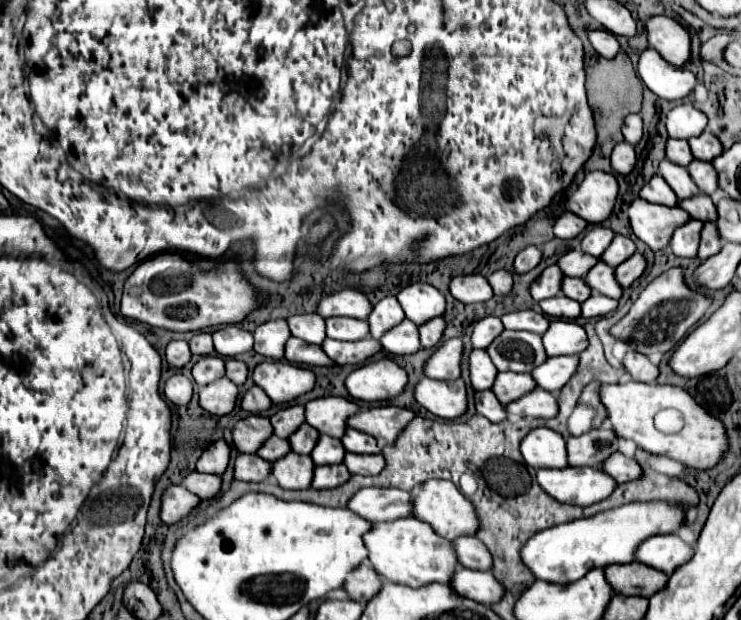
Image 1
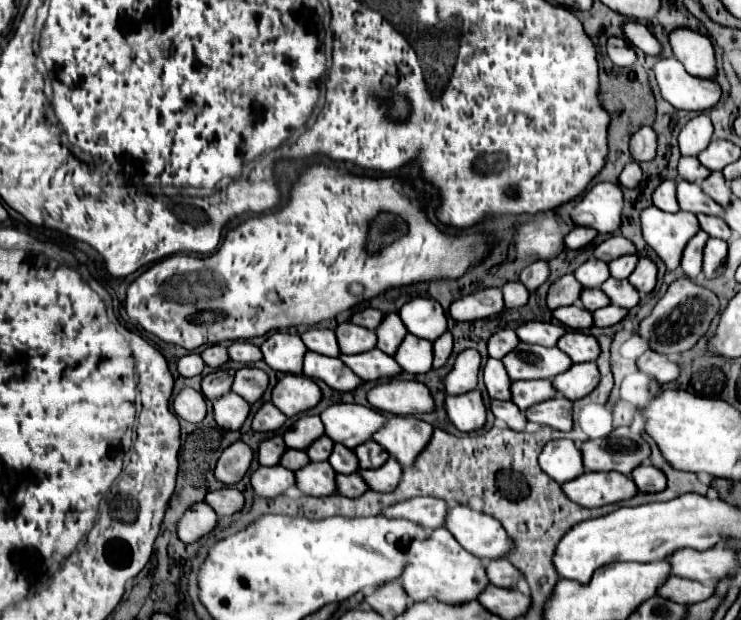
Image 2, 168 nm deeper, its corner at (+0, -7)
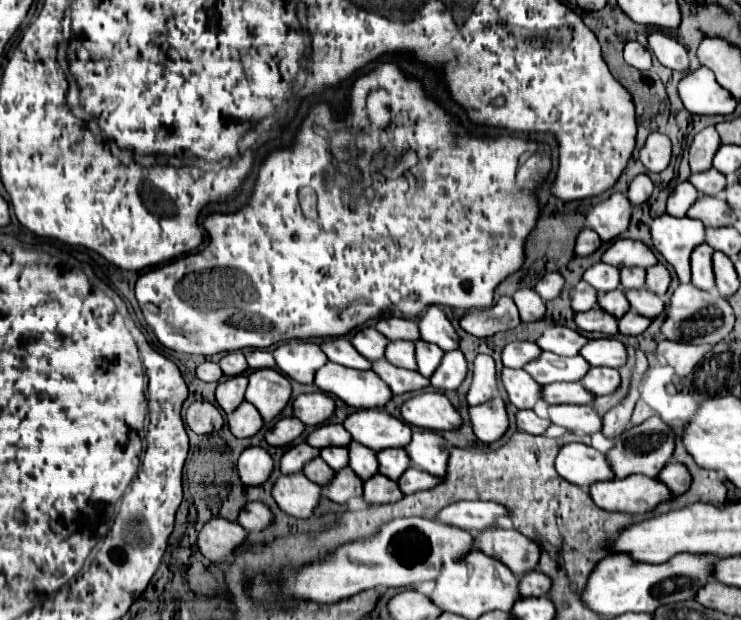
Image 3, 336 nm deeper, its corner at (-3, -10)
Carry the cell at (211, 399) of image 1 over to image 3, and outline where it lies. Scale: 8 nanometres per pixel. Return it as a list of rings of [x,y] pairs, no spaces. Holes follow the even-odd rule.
[[[244,401],[240,407],[236,407],[236,411],[232,411],[232,415],[228,415],[228,425],[234,437],[252,437],[260,431],[264,421],[258,409],[252,403]]]

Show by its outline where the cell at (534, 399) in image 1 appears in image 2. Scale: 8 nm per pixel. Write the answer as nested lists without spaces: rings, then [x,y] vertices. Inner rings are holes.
[[[557,394],[555,398],[539,402],[525,410],[525,416],[529,422],[539,422],[555,430],[569,432],[573,428],[573,402]]]

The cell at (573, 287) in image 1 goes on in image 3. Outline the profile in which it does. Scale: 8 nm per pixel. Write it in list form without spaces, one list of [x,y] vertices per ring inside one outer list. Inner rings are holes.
[[[614,289],[614,291],[608,291],[608,293],[600,293],[598,295],[598,305],[604,311],[608,311],[610,315],[614,315],[614,317],[624,315],[630,309],[630,305],[624,299],[624,293],[620,289]]]

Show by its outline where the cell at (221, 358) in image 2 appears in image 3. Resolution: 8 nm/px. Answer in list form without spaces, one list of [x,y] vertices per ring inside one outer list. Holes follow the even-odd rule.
[[[232,351],[232,353],[226,353],[220,361],[218,361],[220,369],[224,371],[226,377],[234,377],[234,375],[240,375],[248,369],[248,363],[242,355],[242,351]]]

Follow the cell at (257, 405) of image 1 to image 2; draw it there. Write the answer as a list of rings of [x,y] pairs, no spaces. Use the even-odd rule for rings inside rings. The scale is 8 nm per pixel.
[[[263,404],[259,412],[253,418],[253,430],[255,432],[277,432],[287,422],[287,416],[277,410],[273,404]]]

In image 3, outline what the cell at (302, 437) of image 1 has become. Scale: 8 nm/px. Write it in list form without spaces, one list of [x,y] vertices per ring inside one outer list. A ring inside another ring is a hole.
[[[324,447],[320,451],[320,457],[332,467],[332,469],[340,469],[348,465],[348,449],[346,447]]]

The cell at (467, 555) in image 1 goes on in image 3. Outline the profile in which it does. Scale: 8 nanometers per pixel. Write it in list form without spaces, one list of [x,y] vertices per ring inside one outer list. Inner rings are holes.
[[[528,571],[526,575],[518,577],[518,591],[522,597],[542,597],[548,593],[550,579],[542,571]]]

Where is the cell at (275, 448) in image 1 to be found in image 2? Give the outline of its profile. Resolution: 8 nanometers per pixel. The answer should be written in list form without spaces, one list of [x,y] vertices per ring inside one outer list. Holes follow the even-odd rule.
[[[287,450],[285,456],[281,458],[281,466],[289,468],[289,470],[301,470],[309,462],[311,460],[309,460],[309,456],[307,456],[305,450]]]

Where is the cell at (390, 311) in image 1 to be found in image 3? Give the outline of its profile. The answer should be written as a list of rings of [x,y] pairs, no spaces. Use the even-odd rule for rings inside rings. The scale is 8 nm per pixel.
[[[390,341],[386,347],[386,359],[402,369],[416,369],[416,359],[414,359],[414,343],[412,341]]]

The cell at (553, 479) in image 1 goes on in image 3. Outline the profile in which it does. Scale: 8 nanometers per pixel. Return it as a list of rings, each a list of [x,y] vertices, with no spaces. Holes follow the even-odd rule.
[[[628,475],[628,479],[598,481],[588,487],[588,493],[600,509],[622,513],[646,513],[660,501],[672,497],[664,483],[646,475]]]

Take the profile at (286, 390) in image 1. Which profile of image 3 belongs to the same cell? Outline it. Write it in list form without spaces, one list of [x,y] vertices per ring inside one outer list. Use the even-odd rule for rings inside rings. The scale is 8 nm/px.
[[[324,391],[302,393],[292,401],[292,409],[294,417],[298,417],[308,427],[316,427],[334,413],[334,399]]]

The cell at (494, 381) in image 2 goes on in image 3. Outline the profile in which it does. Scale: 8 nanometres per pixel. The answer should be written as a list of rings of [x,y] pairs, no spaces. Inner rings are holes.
[[[504,367],[500,379],[508,393],[510,403],[516,405],[518,409],[532,409],[540,399],[540,385],[534,383],[534,379],[526,375],[526,371]]]

